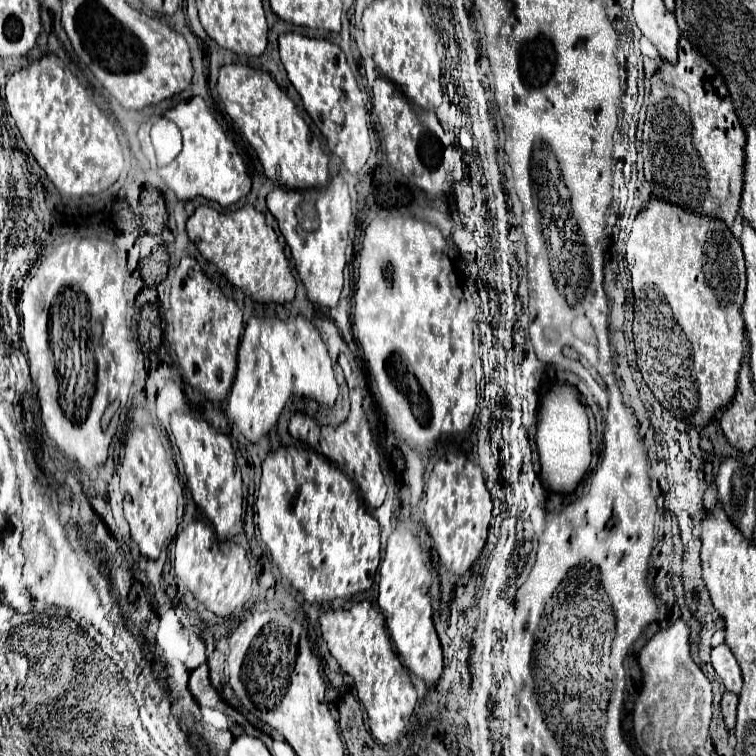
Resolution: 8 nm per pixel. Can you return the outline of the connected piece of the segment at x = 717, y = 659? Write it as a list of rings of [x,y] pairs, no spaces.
[[[725,643],[719,645],[719,647],[713,647],[713,651],[711,651],[711,663],[713,663],[713,669],[717,671],[717,675],[721,677],[725,689],[731,691],[731,693],[739,693],[741,685],[743,685],[741,669],[739,669],[731,649]]]

